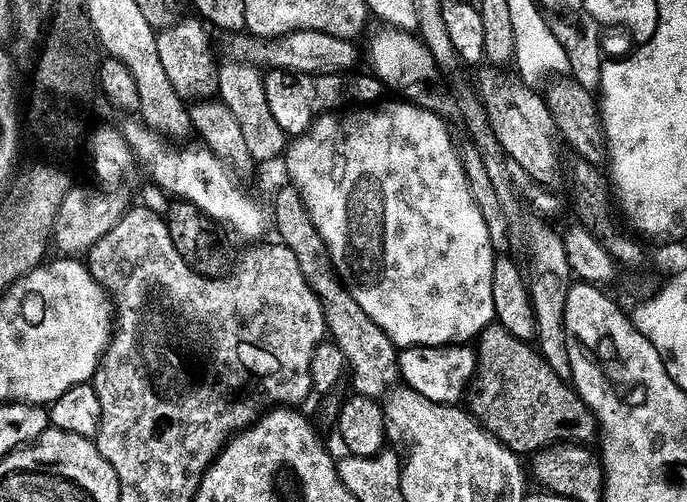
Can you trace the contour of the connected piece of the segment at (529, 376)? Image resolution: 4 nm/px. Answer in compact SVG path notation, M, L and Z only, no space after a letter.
M497 322L492 323L478 338L476 376L468 390L466 408L489 436L521 458L531 457L553 445L592 446L598 440L599 424L596 415L588 409L580 393L554 374L554 370L531 343L514 337Z

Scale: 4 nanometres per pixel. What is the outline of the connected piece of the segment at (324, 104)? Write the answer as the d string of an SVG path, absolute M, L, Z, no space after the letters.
M272 70L265 79L266 99L275 121L282 126L288 138L305 136L326 115L349 106L372 106L386 95L382 81L373 74L320 75Z

